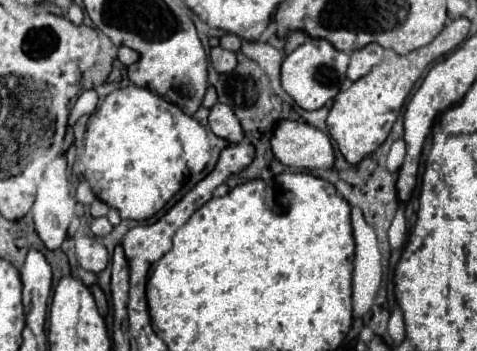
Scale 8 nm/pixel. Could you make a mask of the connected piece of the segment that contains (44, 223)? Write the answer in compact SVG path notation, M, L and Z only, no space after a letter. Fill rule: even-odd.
M62 155L48 167L44 181L38 185L36 201L32 207L32 219L34 219L36 235L40 237L40 241L44 243L44 247L48 251L60 249L62 241L66 239L66 229L74 217L74 205L76 205L76 201L70 197L70 185L66 179L66 157Z

